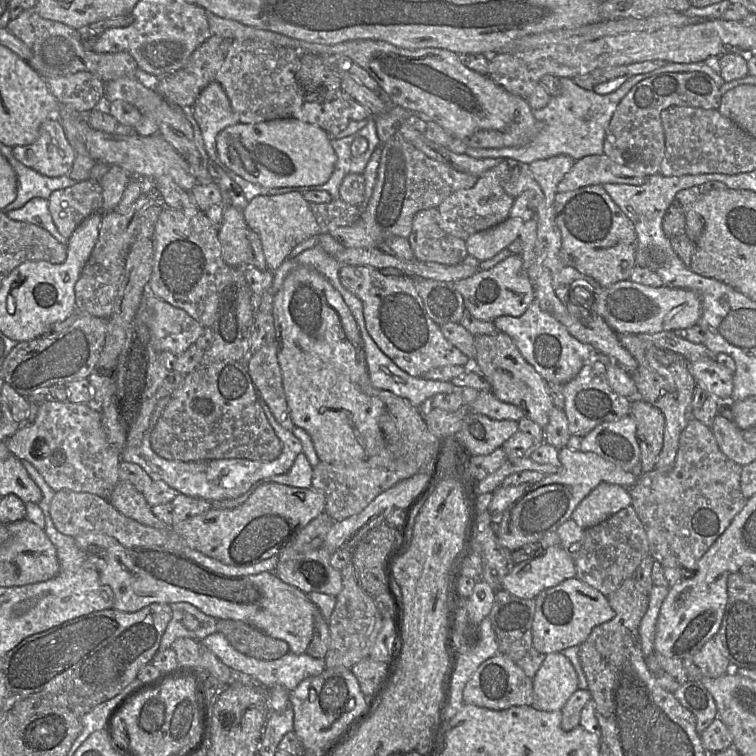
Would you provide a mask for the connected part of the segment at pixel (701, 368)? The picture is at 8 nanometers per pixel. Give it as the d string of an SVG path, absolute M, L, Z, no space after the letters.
M714 357L689 363L696 386L718 401L729 401L733 392L733 375L730 369L718 364Z

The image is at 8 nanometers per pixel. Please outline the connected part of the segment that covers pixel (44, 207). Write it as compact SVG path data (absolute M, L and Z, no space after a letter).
M41 197L32 198L21 208L10 210L7 215L16 221L38 225L47 230L59 243L67 244L68 238L60 234L52 220L48 199Z

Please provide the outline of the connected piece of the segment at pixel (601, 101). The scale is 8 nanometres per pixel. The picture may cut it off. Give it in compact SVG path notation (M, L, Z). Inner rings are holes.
M705 62L696 63L667 63L654 71L635 75L629 78L616 91L607 95L599 95L585 90L571 78L560 78L560 93L552 96L546 107L534 110L533 115L543 128L540 133L529 143L517 147L505 148L470 148L464 154L475 159L507 158L531 164L536 160L544 160L557 155L567 155L575 161L587 156L604 154L604 140L611 118L624 96L640 81L655 75L670 72L694 72L699 71L707 74L718 87L725 81L722 77L708 67Z

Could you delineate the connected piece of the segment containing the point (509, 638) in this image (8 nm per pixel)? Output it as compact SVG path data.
M504 589L495 592L494 602L488 618L497 638L499 653L511 658L533 680L546 657L546 654L540 653L534 648L532 642L535 600L519 598Z

